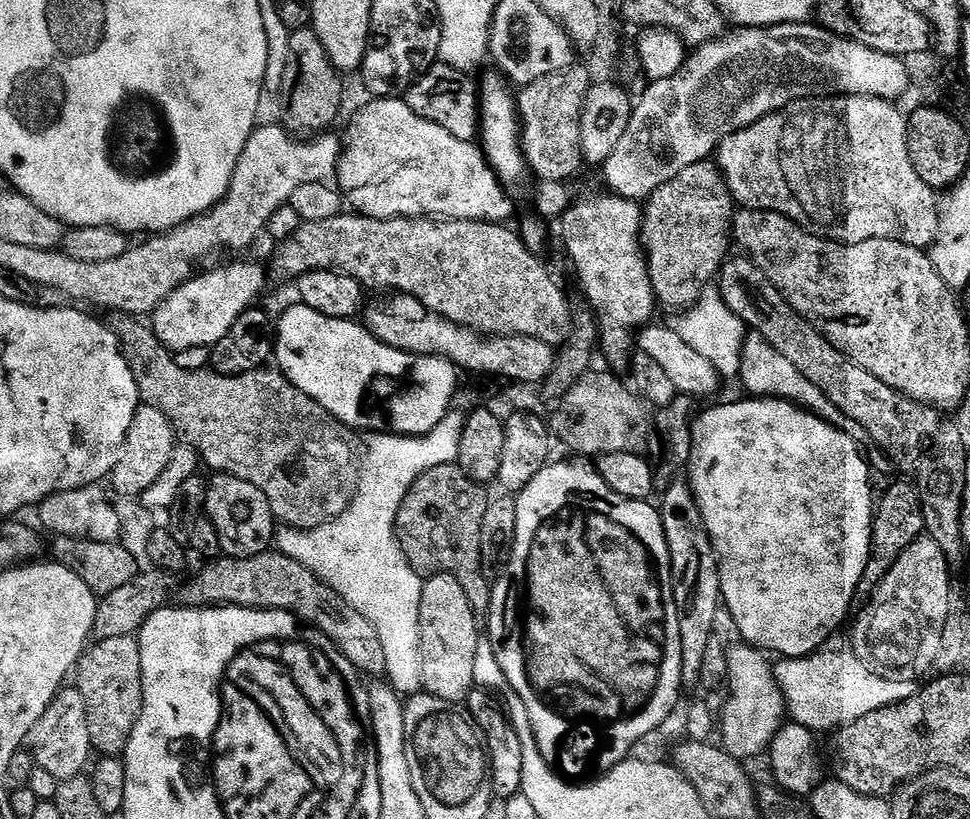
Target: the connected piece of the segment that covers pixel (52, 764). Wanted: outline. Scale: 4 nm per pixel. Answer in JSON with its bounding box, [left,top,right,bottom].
[30,686,94,783]

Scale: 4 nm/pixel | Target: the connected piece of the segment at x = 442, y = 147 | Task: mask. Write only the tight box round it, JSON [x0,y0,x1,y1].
[334,98,512,222]

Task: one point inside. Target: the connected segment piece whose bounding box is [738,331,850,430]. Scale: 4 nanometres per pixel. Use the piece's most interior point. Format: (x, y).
(766, 374)

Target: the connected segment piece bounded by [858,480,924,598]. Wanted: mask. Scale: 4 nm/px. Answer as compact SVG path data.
M904 480L892 485L884 494L881 502L877 503L873 513L870 558L867 560L867 568L858 589L859 595L870 598L874 595L878 585L885 580L886 574L893 568L894 562L918 540L924 532L924 516L921 514L920 497L915 487Z

